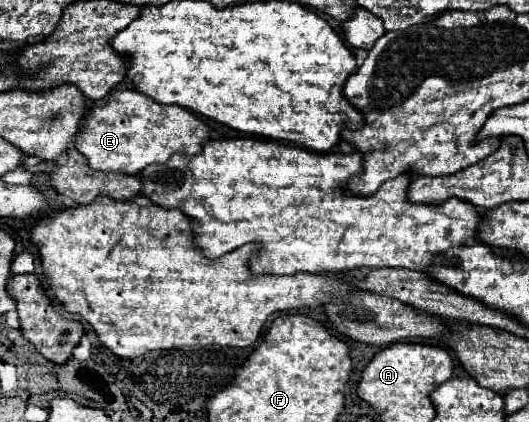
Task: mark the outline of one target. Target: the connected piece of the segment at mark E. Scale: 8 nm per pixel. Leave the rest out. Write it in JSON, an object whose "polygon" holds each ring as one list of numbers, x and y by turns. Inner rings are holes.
{"polygon":[[112,91,106,105,90,107,90,115,82,121,82,129,76,135,76,149,88,159,88,165,94,171,102,173,122,173,122,175,140,175,142,169,154,163,166,163,174,153,194,157,202,153,202,145,206,141,212,141,212,129,198,117,194,117,192,111,178,107,178,105,162,105,154,99,134,91]]}

